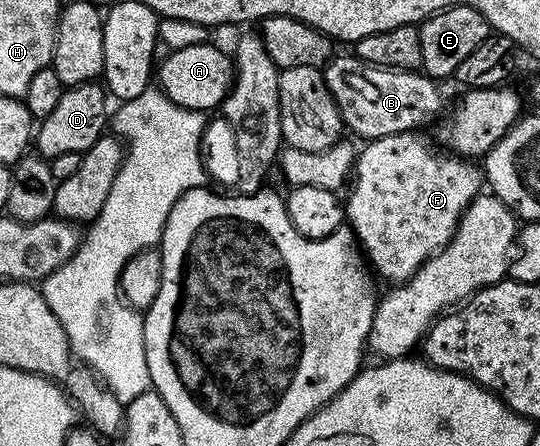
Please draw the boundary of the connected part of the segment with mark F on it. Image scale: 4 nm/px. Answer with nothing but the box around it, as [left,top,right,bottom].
[345,131,485,283]

